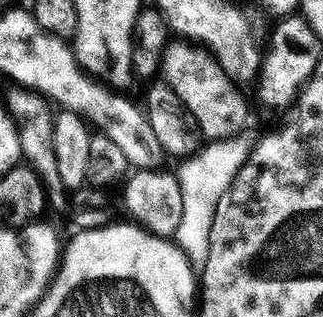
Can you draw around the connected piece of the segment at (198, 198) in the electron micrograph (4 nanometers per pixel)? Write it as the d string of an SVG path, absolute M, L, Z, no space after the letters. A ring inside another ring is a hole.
M220 144L206 148L208 149L204 150L200 157L188 158L182 165L182 173L177 174L180 191L184 195L184 215L180 215L180 227L176 227L173 240L182 246L187 257L198 267L205 265L208 259L212 219L220 199L238 173L234 165L241 167L238 161L244 164L246 160L242 158L242 153L247 153L246 149L223 149Z

